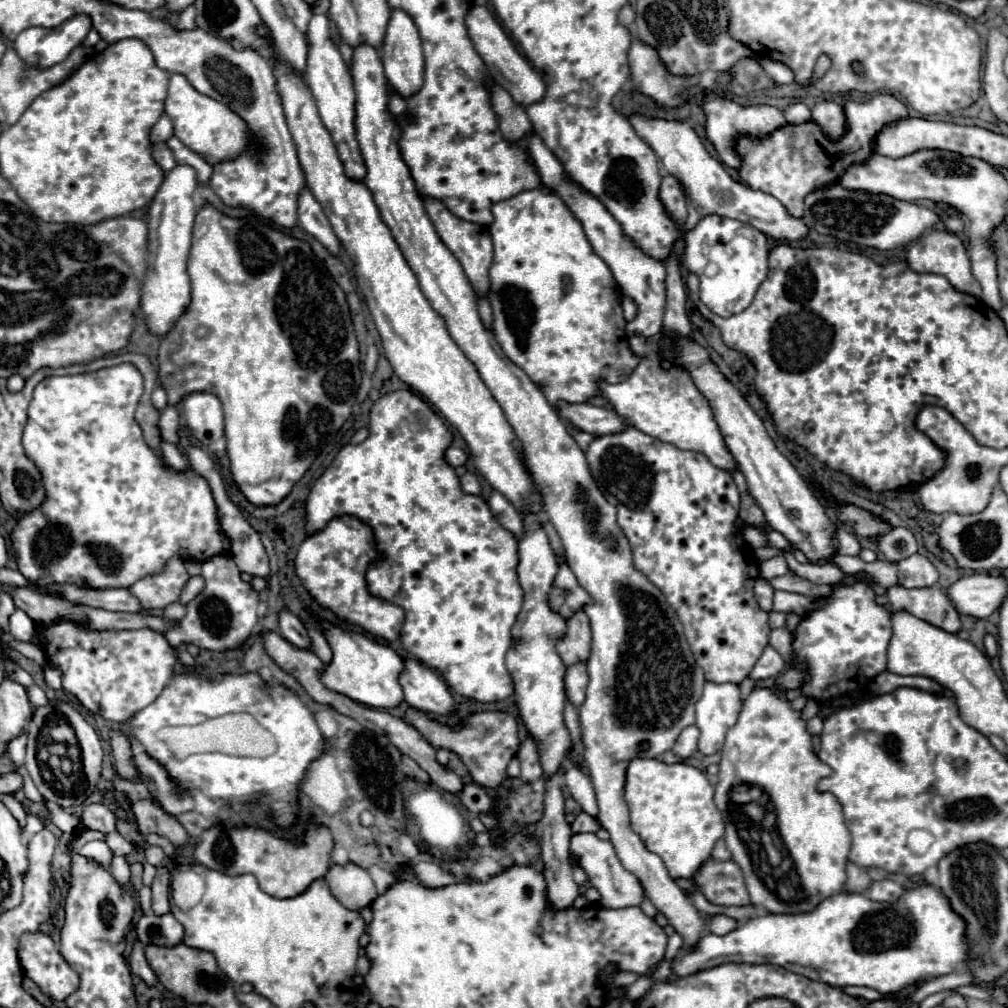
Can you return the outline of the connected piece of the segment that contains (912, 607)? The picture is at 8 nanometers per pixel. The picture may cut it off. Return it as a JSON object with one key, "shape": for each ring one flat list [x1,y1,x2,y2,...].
{"shape":[[893,586,887,590,887,598,893,610,907,610,913,616,951,634,957,634,961,630,961,620,955,606,949,602,947,594,937,586,913,590]]}

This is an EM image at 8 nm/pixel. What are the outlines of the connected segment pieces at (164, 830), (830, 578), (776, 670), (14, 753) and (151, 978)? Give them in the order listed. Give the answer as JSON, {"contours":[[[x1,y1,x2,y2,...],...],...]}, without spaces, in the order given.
{"contours":[[[155,800,135,802,131,806,131,810,135,814,135,820,139,824,139,832,143,836,159,834,159,836,165,836,177,848,187,846,189,836,187,836,185,828,173,816,169,816]],[[783,554,785,560,787,560,787,566,807,578,809,582,815,582,815,584,835,584,843,578,843,572,841,568,837,568,837,564,825,564,825,566,813,566,813,564,803,564,803,562,797,562,791,554]],[[771,646,765,648,765,652,761,654,761,658,757,660,755,668,751,670,749,678,751,680,765,680,765,678,777,678,785,668,785,660,781,658,781,654,777,650,773,650]],[[23,732,9,744,9,758,13,760,13,770,19,770,25,762,25,744,27,744,27,732]],[[137,940,135,946,133,946,133,954,131,954,129,964,131,964,131,972,133,972,135,976,139,976,147,986,155,986,155,984,157,984,157,976,155,976,155,972,149,968,149,964,147,964,147,960,145,960,143,944,141,944,139,940]]]}

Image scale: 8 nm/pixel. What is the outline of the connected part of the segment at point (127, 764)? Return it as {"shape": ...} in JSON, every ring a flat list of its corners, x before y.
{"shape":[[111,730,109,732,109,740,111,740,111,750,113,750,115,768,117,768,119,778,123,778,127,782,141,784,143,778,141,778,139,770,133,766,133,754,131,754,129,738,121,730]]}

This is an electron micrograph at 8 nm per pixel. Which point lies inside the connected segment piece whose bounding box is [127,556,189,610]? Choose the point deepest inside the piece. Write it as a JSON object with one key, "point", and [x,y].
{"point":[154,592]}

